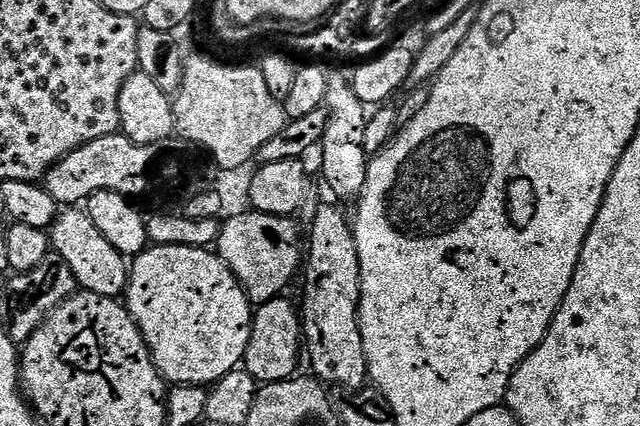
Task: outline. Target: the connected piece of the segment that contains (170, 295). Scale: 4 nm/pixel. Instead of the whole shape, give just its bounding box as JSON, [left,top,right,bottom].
[126,246,254,386]

